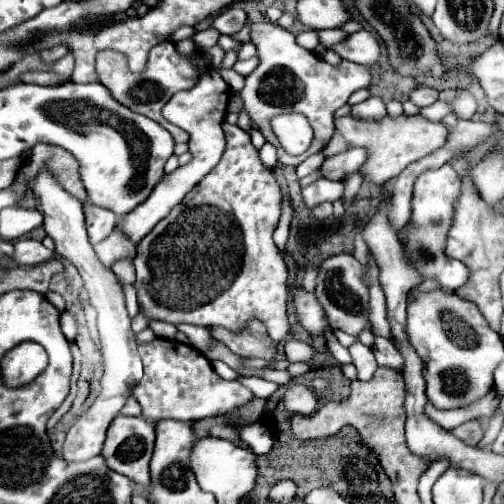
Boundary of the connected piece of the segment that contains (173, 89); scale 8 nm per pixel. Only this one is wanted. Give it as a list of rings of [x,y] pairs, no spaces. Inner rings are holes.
[[[164,41],[164,43],[158,43],[156,47],[152,47],[148,55],[146,71],[140,73],[140,75],[130,73],[124,55],[120,55],[116,51],[100,51],[98,57],[96,57],[96,73],[100,77],[100,83],[110,89],[112,97],[116,101],[120,101],[122,105],[126,105],[128,109],[132,109],[136,113],[142,113],[142,115],[150,117],[152,121],[160,123],[166,131],[170,131],[170,135],[174,137],[176,143],[186,143],[188,141],[188,133],[184,133],[182,129],[170,125],[162,117],[160,111],[162,111],[164,103],[174,93],[178,93],[180,89],[190,89],[190,87],[194,87],[194,83],[198,83],[200,69],[208,71],[208,63],[204,61],[204,57],[200,53],[190,55],[190,57],[188,55],[182,55],[182,53],[176,51],[176,47],[174,47],[172,41]]]

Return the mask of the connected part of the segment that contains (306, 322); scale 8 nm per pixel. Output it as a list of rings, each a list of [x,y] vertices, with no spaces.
[[[298,289],[294,293],[294,301],[296,301],[296,317],[300,317],[302,327],[310,333],[318,333],[324,335],[324,325],[326,325],[326,313],[320,307],[320,303],[316,301],[314,293],[306,293],[304,289]]]

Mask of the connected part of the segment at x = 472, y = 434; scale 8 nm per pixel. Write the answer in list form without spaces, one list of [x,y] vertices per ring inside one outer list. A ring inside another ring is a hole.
[[[468,421],[468,423],[452,429],[452,433],[454,433],[460,441],[464,441],[466,445],[478,445],[478,441],[480,441],[482,435],[484,435],[480,421]]]

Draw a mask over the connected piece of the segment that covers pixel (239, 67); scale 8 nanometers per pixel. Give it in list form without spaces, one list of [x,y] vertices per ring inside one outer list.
[[[254,55],[254,57],[246,59],[246,61],[236,61],[234,71],[242,73],[242,75],[250,75],[250,73],[252,73],[256,67],[258,67],[258,55]]]

